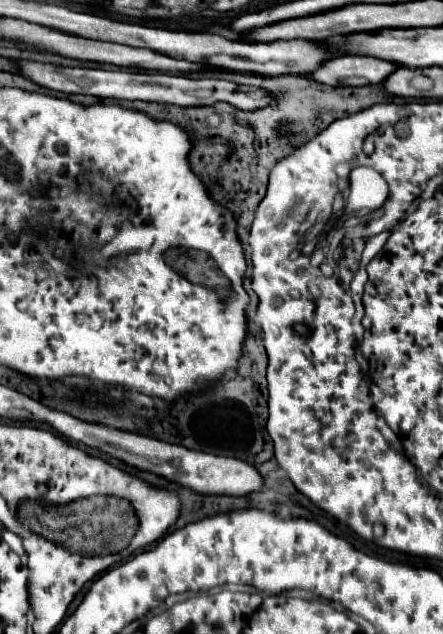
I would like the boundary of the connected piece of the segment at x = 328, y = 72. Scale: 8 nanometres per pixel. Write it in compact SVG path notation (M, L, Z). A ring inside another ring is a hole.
M341 55L327 61L315 73L307 75L325 85L341 85L341 87L357 87L357 85L373 85L385 81L397 67L393 61L363 57L363 55Z

